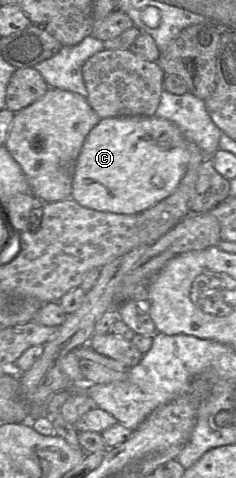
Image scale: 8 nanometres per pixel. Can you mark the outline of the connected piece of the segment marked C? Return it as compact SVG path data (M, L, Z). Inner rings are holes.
M156 116L100 119L83 142L70 198L97 211L141 213L171 195L179 185L190 159L188 142L176 124Z

